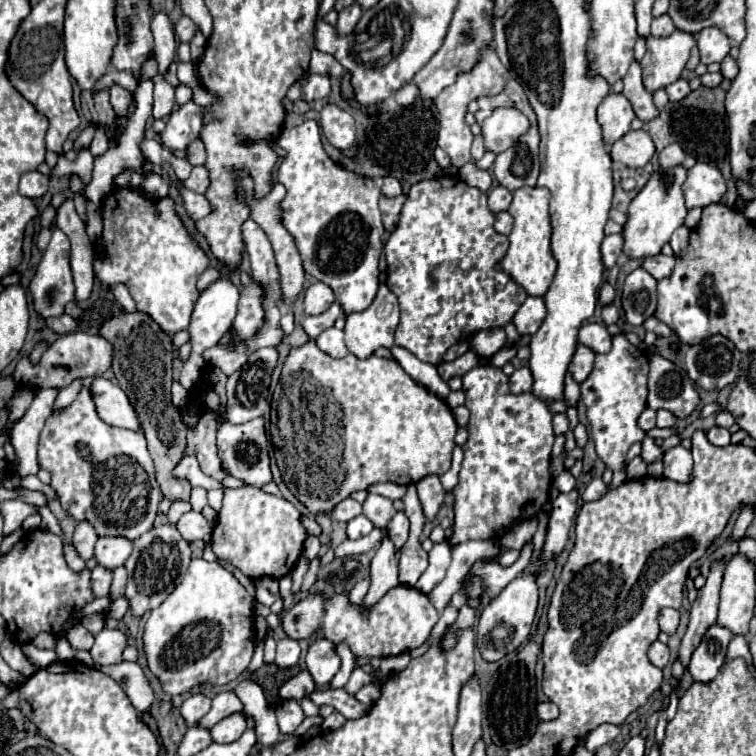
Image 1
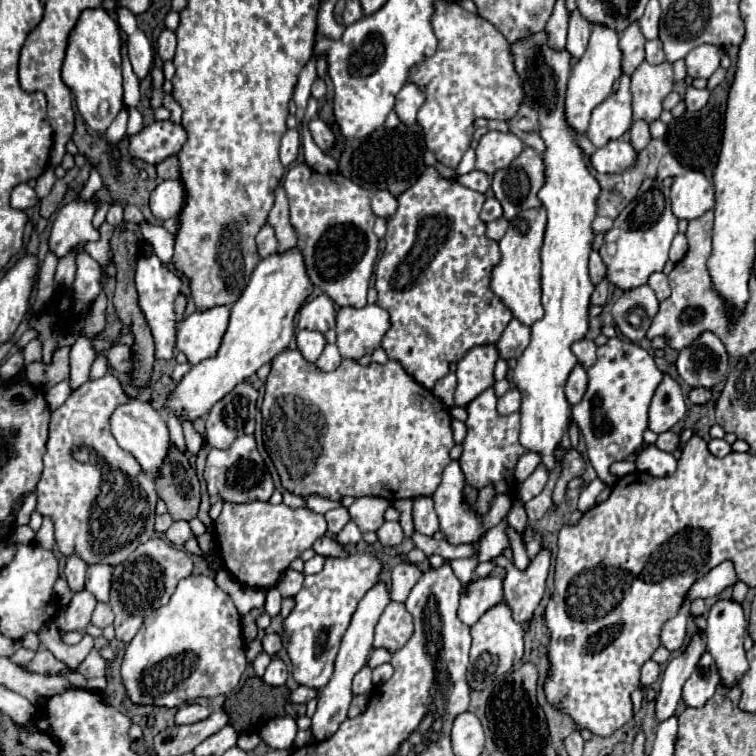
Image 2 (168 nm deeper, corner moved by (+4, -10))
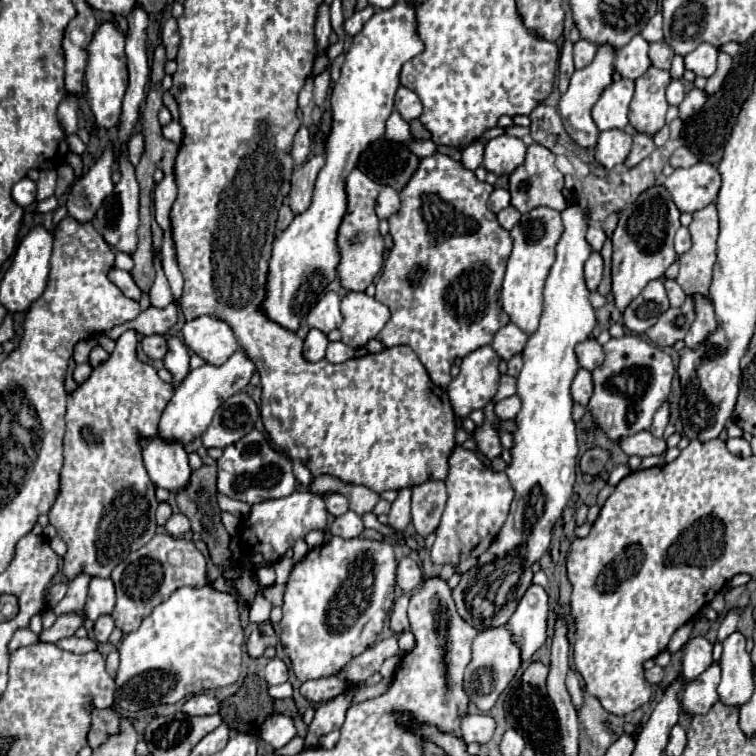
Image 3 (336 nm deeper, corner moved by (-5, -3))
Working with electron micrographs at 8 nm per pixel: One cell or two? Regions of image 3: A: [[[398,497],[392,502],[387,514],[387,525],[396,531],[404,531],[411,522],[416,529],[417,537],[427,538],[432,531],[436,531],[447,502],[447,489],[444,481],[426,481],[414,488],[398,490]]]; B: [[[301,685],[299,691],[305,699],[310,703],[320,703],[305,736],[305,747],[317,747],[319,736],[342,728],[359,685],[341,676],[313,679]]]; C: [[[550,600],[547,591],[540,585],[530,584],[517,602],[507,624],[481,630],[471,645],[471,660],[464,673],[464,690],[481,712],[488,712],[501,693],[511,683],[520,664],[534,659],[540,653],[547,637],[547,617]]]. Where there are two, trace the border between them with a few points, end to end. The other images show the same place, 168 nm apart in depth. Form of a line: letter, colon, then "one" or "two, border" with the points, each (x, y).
A: two, border (412, 488), (410, 494), (411, 522)
B: two, border (343, 678), (347, 685), (344, 690), (339, 695), (323, 700), (320, 703)
C: two, border (508, 623), (510, 635), (521, 649), (521, 658), (523, 660)

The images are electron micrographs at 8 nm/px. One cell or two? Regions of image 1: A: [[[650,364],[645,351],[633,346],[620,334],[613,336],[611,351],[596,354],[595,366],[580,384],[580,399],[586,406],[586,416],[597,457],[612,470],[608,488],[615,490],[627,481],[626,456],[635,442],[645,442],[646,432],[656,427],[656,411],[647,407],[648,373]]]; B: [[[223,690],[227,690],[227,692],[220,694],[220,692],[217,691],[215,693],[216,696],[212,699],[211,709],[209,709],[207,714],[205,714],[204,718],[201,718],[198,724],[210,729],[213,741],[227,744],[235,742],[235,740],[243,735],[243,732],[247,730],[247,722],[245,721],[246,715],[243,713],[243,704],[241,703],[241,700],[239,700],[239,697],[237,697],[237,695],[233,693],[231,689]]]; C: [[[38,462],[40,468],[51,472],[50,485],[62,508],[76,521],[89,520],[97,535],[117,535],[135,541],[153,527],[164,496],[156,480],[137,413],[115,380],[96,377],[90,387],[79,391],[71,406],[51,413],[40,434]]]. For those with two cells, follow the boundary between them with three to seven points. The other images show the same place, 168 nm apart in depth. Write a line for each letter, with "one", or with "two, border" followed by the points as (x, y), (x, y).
A: two, border (646, 406), (636, 420), (638, 426), (645, 433)
B: two, border (242, 713), (235, 711), (223, 717), (209, 728)
C: two, border (89, 387), (95, 411), (106, 423), (140, 432)

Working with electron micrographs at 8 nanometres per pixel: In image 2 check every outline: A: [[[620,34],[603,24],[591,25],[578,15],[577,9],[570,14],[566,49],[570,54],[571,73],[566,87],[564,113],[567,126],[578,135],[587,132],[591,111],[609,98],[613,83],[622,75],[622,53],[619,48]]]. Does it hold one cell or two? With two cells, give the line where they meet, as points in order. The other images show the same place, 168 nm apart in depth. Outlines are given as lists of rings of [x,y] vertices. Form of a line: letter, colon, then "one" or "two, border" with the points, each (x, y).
A: two, border (593, 25), (582, 55), (572, 65)

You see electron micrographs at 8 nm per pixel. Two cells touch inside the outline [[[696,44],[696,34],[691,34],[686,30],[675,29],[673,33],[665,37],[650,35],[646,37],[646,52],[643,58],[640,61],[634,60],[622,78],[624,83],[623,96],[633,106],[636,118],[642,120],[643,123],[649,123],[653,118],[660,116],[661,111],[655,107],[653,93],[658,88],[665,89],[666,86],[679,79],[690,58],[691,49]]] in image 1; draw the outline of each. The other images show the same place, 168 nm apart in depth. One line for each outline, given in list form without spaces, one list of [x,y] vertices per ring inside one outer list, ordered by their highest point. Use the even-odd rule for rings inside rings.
[[[675,29],[665,37],[646,37],[646,52],[640,60],[645,88],[655,93],[678,80],[696,44],[696,34],[686,30]]]
[[[634,60],[629,65],[627,73],[622,78],[622,82],[624,83],[623,96],[633,106],[636,118],[642,120],[643,123],[649,123],[653,118],[660,116],[661,111],[655,107],[653,93],[645,88],[644,71],[640,61]]]

